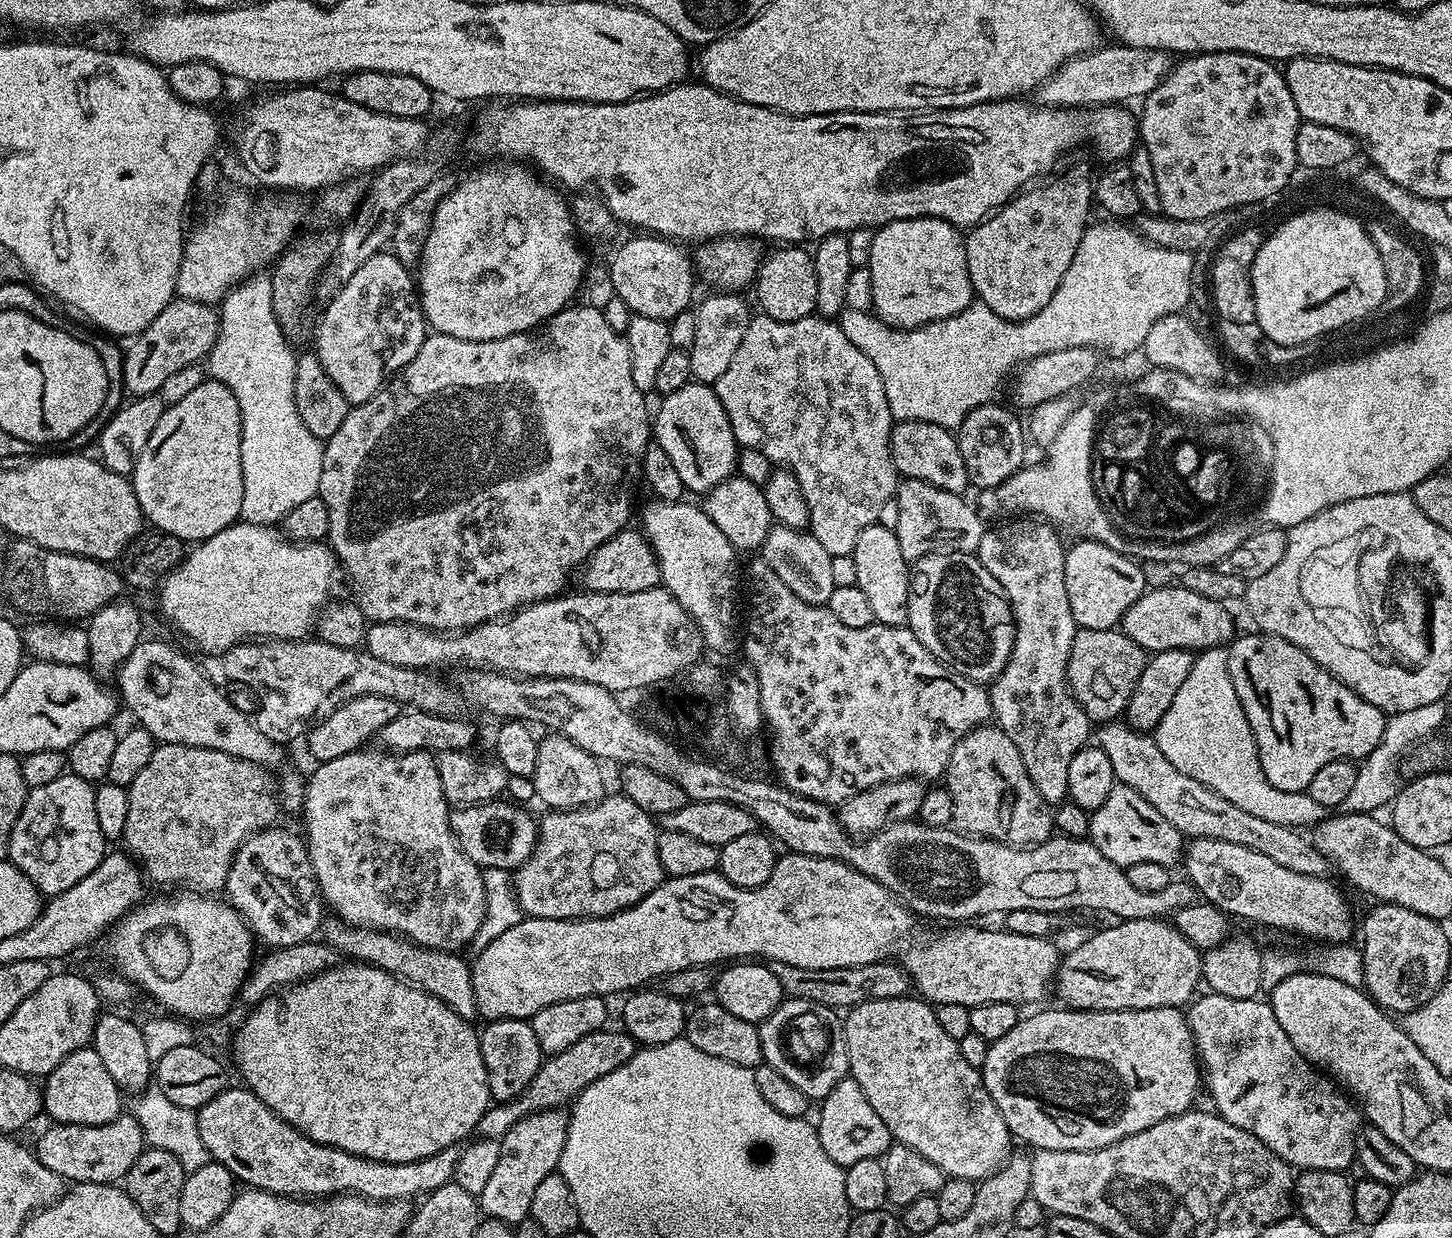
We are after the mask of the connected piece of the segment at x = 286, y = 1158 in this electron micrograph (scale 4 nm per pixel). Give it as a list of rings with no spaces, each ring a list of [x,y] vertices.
[[[229,1086],[223,1088],[210,1102],[195,1109],[198,1118],[198,1135],[206,1145],[209,1157],[215,1163],[226,1166],[230,1174],[236,1177],[241,1185],[248,1188],[261,1188],[279,1196],[294,1196],[297,1198],[327,1198],[341,1194],[365,1196],[367,1200],[403,1200],[408,1196],[423,1197],[425,1194],[438,1190],[455,1177],[456,1163],[460,1157],[461,1145],[446,1146],[446,1150],[438,1150],[438,1154],[430,1154],[430,1158],[422,1158],[414,1162],[391,1164],[367,1160],[361,1156],[350,1154],[346,1150],[338,1150],[334,1146],[316,1144],[306,1134],[302,1134],[290,1122],[286,1122],[262,1098],[258,1098],[246,1086]]]

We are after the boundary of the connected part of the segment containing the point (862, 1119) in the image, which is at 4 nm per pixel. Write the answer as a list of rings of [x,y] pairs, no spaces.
[[[845,1078],[834,1086],[819,1101],[820,1117],[814,1120],[816,1133],[822,1142],[822,1150],[834,1158],[836,1164],[845,1166],[854,1162],[862,1162],[862,1158],[880,1158],[883,1157],[892,1143],[894,1143],[890,1130],[882,1118],[878,1118],[874,1106],[870,1106],[870,1098],[862,1094],[862,1086],[851,1078]]]

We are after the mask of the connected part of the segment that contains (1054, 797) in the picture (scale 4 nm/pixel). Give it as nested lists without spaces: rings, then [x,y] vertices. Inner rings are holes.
[[[1036,518],[1009,520],[1012,520],[1009,524],[1000,524],[997,528],[989,527],[985,530],[982,542],[978,542],[974,553],[982,566],[986,566],[986,570],[990,570],[990,574],[1000,583],[1012,606],[1012,617],[1016,623],[1010,658],[990,685],[992,715],[998,727],[1010,738],[1010,742],[1018,746],[1018,754],[1022,754],[1026,774],[1030,774],[1030,782],[1034,782],[1034,790],[1038,790],[1040,799],[1049,806],[1056,806],[1068,794],[1071,759],[1090,740],[1089,718],[1068,691],[1068,659],[1070,646],[1074,646],[1077,627],[1074,614],[1070,614],[1070,598],[1066,598],[1066,544],[1060,541],[1060,536],[1056,533],[1059,531],[1051,523],[1041,522]]]

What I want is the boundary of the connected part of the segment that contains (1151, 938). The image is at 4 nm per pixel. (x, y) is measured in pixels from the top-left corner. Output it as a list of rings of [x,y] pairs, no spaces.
[[[1167,919],[1159,920],[1121,920],[1113,923],[1113,928],[1104,928],[1101,932],[1093,934],[1089,940],[1084,940],[1072,953],[1065,955],[1060,961],[1054,977],[1054,996],[1065,1008],[1074,1008],[1082,1012],[1117,1012],[1118,1010],[1130,1010],[1131,1008],[1180,1008],[1187,1005],[1197,995],[1202,984],[1202,952],[1195,948],[1187,938],[1179,932]]]

